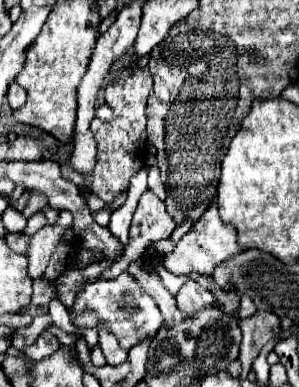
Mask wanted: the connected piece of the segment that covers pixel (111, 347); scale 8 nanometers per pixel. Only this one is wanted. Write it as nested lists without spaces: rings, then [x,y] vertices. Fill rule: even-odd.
[[[98,328],[98,334],[100,334],[100,348],[102,348],[102,352],[104,352],[106,362],[108,362],[110,366],[122,364],[122,362],[126,360],[128,352],[118,346],[116,338],[114,338],[106,328]]]

